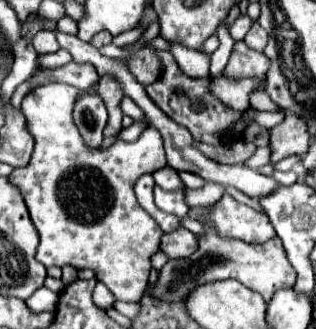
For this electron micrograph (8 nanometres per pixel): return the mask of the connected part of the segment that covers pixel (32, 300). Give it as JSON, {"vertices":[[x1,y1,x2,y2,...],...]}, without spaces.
{"vertices":[[44,286,38,288,28,300,26,300,26,306,30,308,30,312,54,312,56,310,56,304,58,304,58,294,46,290]]}

